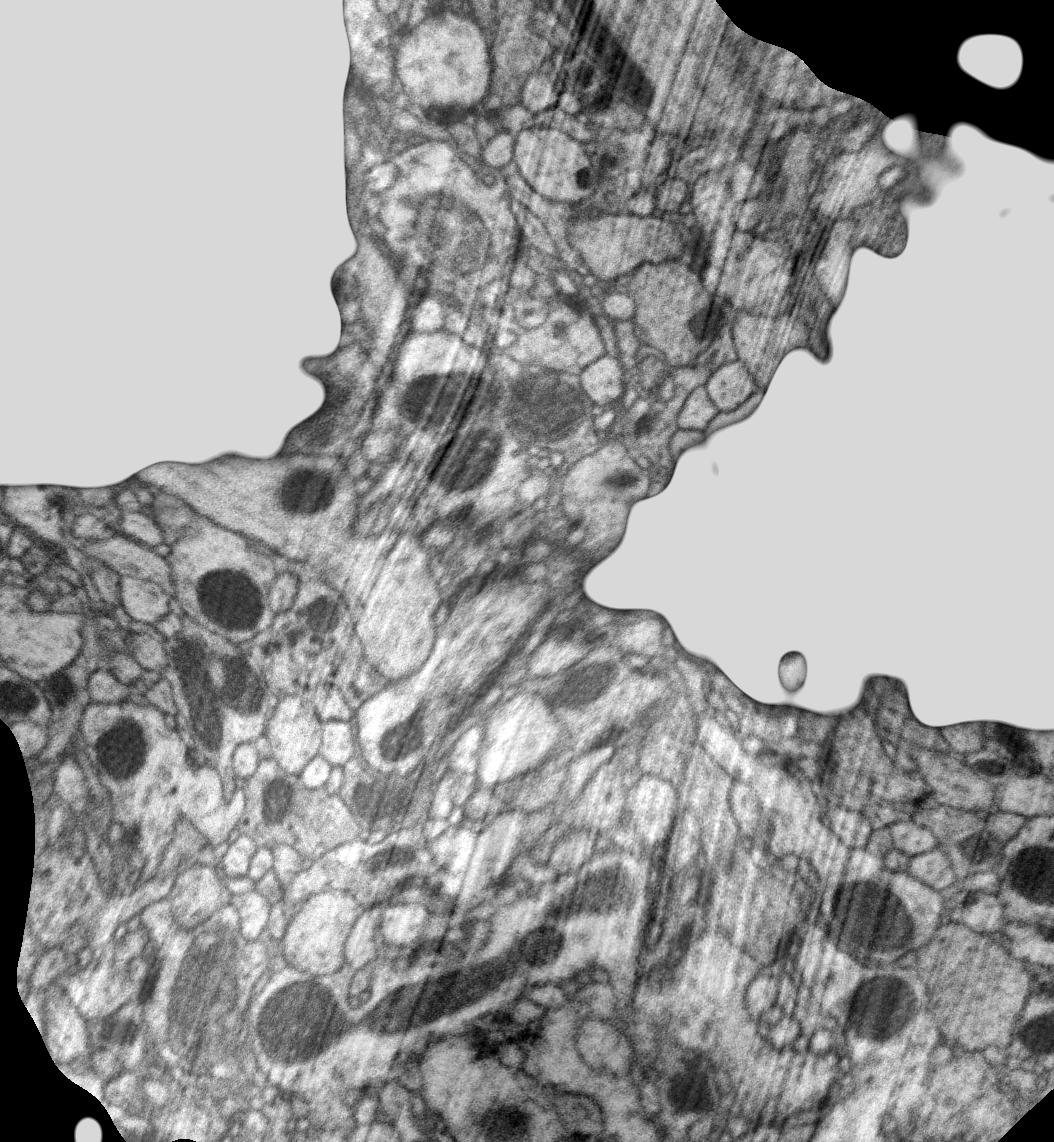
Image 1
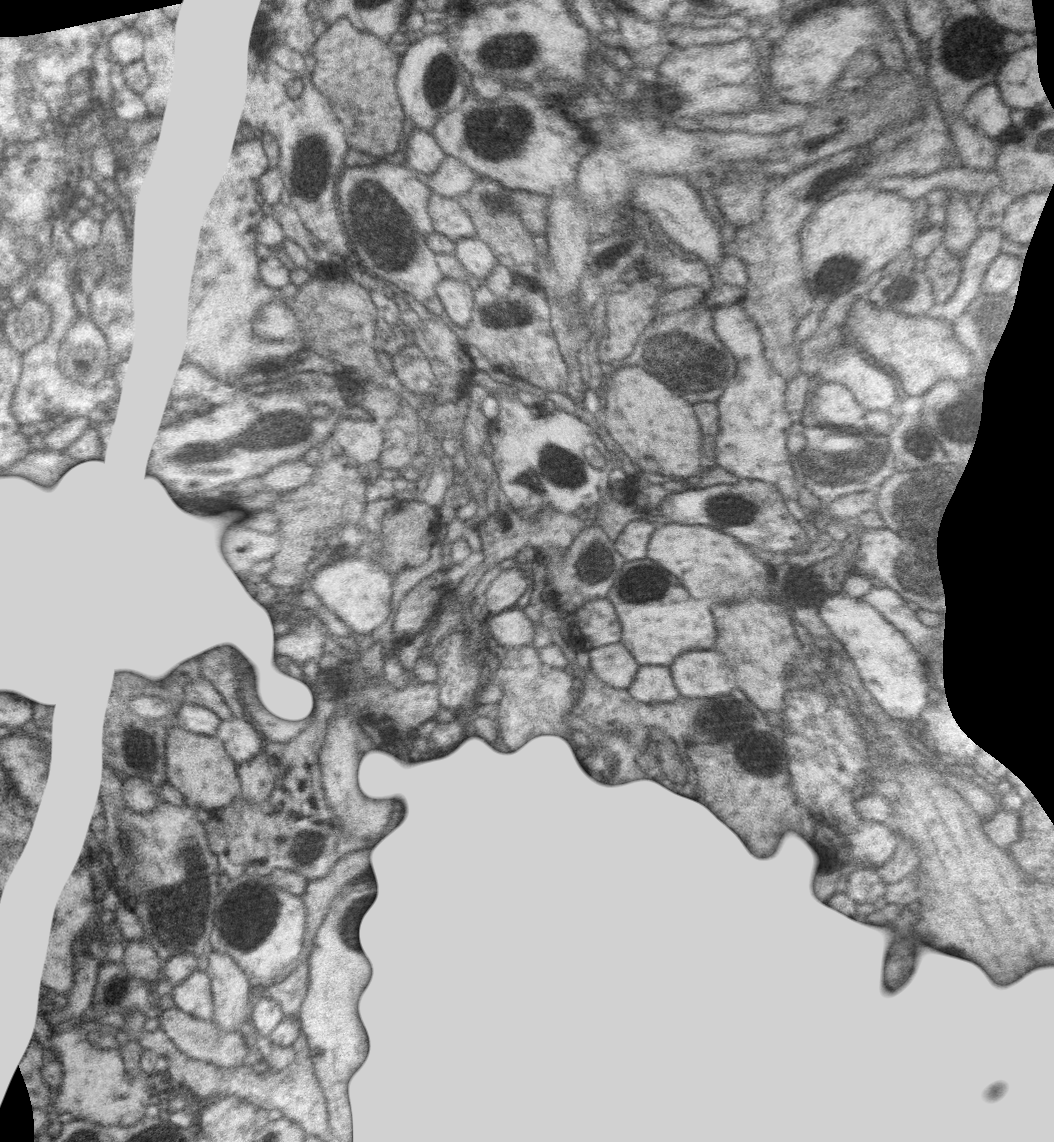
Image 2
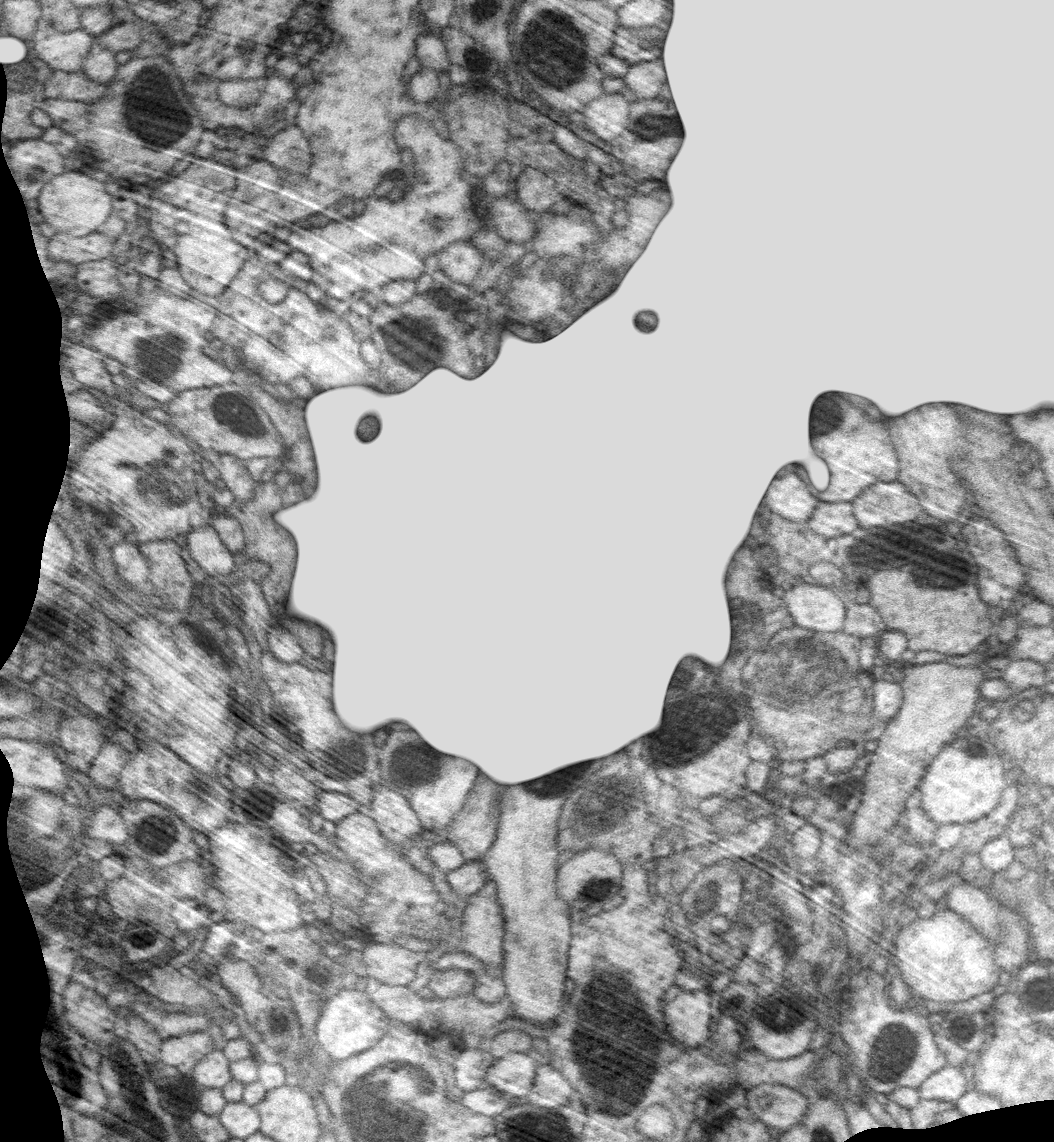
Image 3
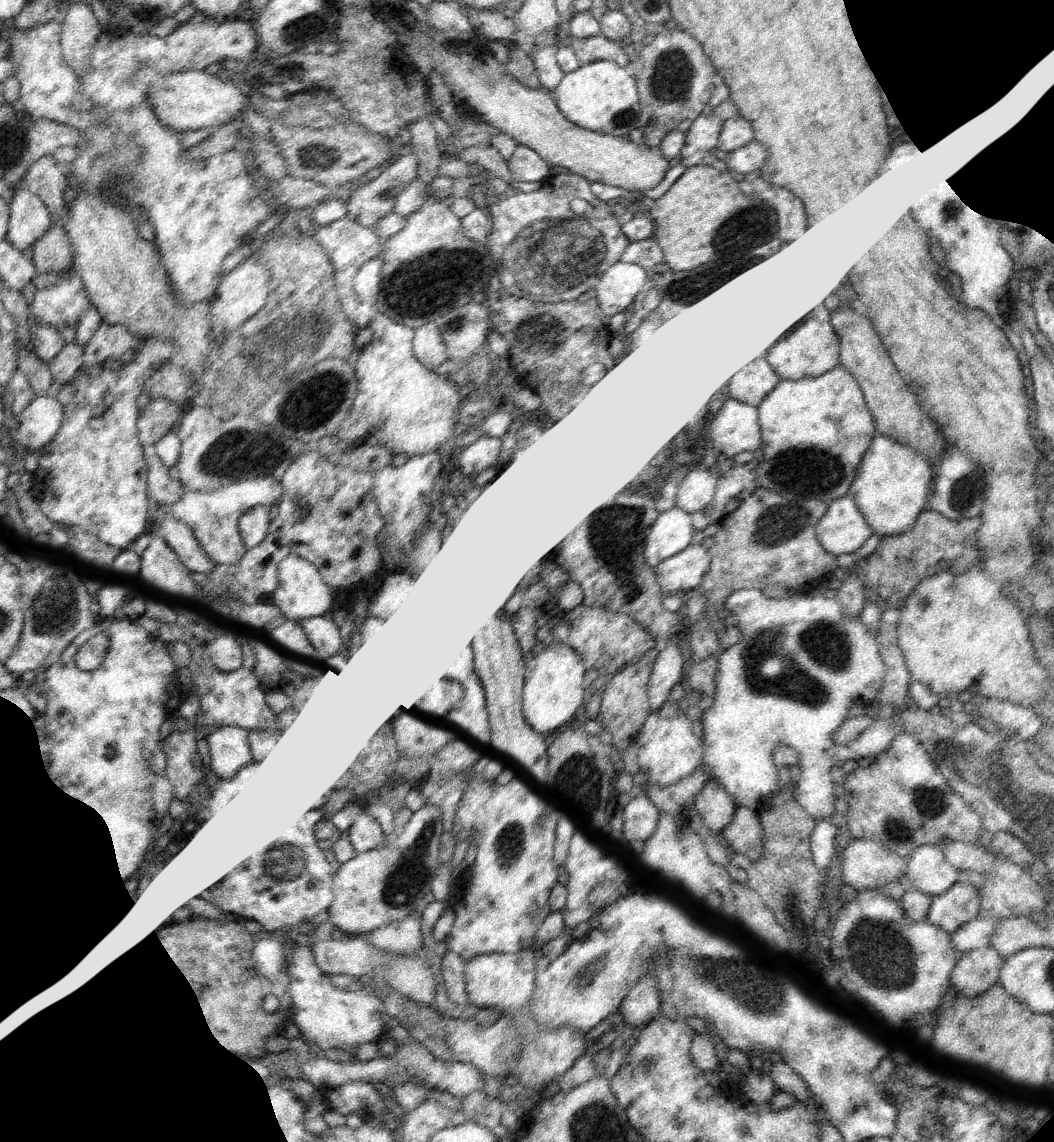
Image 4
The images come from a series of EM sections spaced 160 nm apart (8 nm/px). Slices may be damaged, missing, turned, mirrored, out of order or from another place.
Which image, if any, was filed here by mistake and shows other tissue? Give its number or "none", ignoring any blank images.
none

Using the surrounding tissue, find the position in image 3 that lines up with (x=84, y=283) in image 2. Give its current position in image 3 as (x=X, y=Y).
(x=299, y=108)

